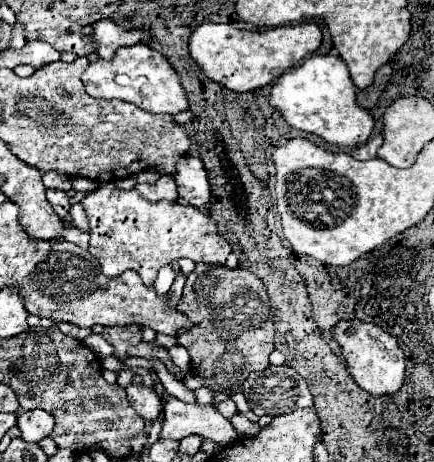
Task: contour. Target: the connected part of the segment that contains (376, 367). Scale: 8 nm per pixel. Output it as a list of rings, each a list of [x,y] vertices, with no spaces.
[[[340,320],[330,332],[342,350],[348,374],[362,390],[372,396],[390,396],[400,390],[400,386],[404,384],[406,358],[394,336],[384,332],[376,324],[366,324],[360,320]]]

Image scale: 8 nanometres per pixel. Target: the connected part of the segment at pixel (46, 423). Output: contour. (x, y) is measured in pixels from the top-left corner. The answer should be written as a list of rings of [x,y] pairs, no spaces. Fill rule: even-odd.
[[[28,410],[18,414],[16,426],[22,432],[22,438],[26,442],[40,442],[46,438],[54,428],[54,416],[44,410]]]

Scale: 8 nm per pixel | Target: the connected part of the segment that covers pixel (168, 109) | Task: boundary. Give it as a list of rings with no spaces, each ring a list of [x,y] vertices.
[[[136,44],[128,48],[118,48],[112,60],[98,58],[96,62],[90,62],[90,66],[84,70],[84,86],[86,92],[94,98],[116,98],[122,102],[138,104],[138,108],[152,112],[152,114],[178,114],[188,110],[186,94],[180,86],[176,70],[172,70],[170,62],[156,50]]]

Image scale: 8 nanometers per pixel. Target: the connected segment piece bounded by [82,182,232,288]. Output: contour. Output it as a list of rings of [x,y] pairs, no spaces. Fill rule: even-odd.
[[[104,182],[104,184],[100,184],[100,188],[96,188],[94,192],[88,192],[82,198],[82,206],[84,206],[84,212],[90,220],[90,230],[92,230],[88,252],[94,258],[98,258],[102,272],[106,276],[112,276],[112,278],[120,276],[126,270],[134,270],[142,276],[142,282],[152,288],[154,282],[156,282],[158,270],[166,264],[172,264],[174,260],[190,258],[196,264],[204,262],[204,264],[210,264],[210,266],[222,266],[226,262],[228,254],[232,252],[230,244],[220,236],[216,220],[208,212],[204,212],[200,208],[192,208],[190,204],[166,202],[166,200],[150,202],[136,190],[124,192],[114,182]]]

